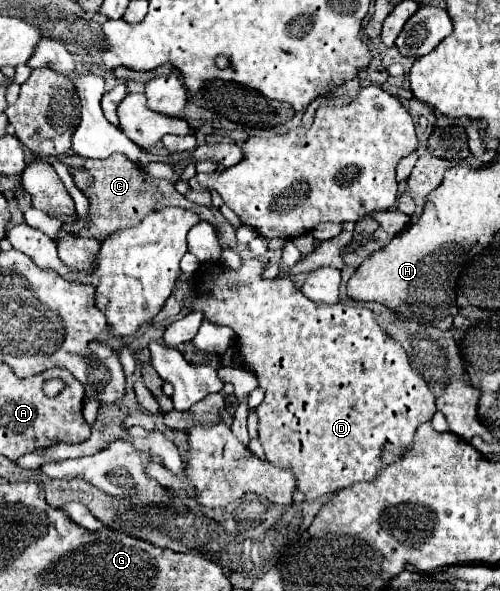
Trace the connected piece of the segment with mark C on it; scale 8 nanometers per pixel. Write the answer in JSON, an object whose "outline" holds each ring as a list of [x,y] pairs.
{"outline":[[[115,153],[101,161],[89,161],[89,163],[83,163],[81,169],[85,169],[93,177],[91,185],[83,189],[83,195],[89,199],[89,217],[85,220],[79,219],[75,223],[64,223],[54,239],[56,242],[63,233],[68,232],[91,235],[97,241],[103,241],[107,235],[111,235],[117,229],[137,225],[137,221],[141,221],[147,213],[155,209],[159,201],[165,199],[165,195],[153,183],[143,179],[145,171],[125,155]]]}

